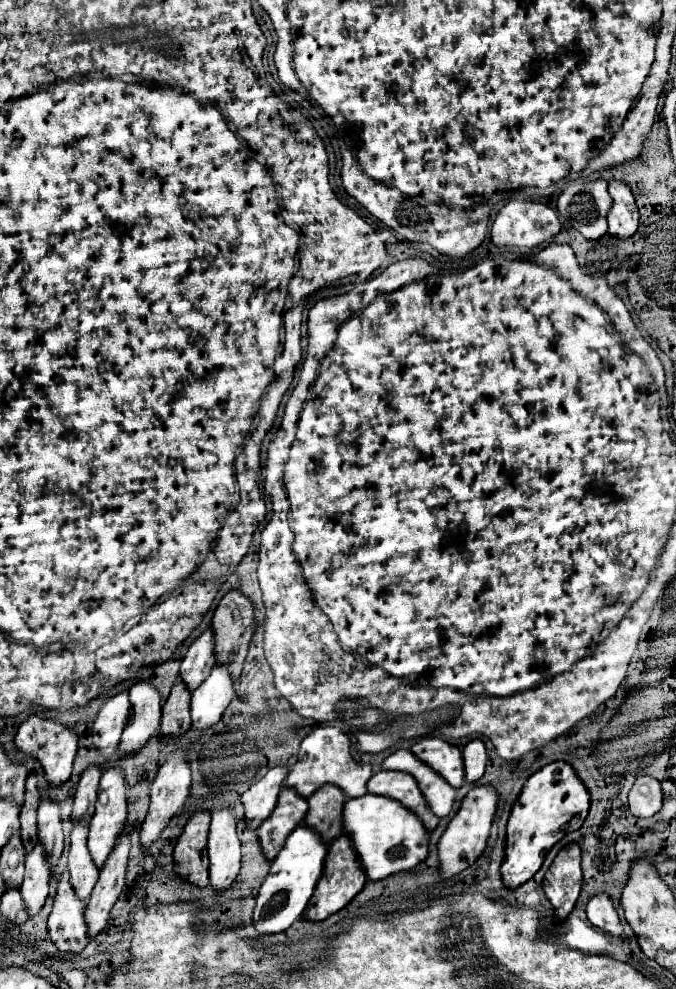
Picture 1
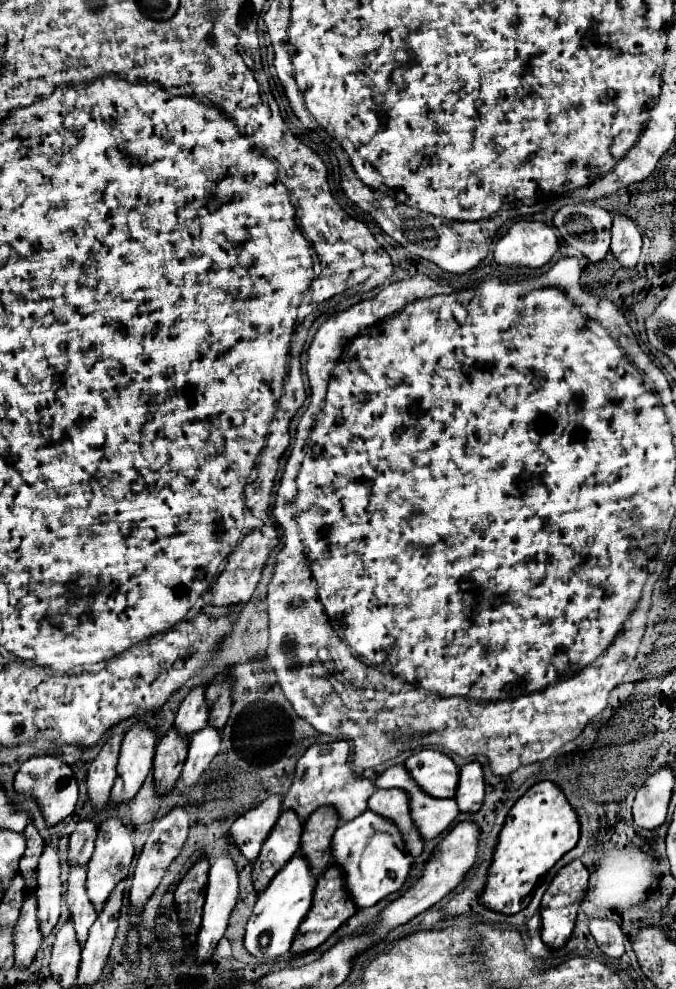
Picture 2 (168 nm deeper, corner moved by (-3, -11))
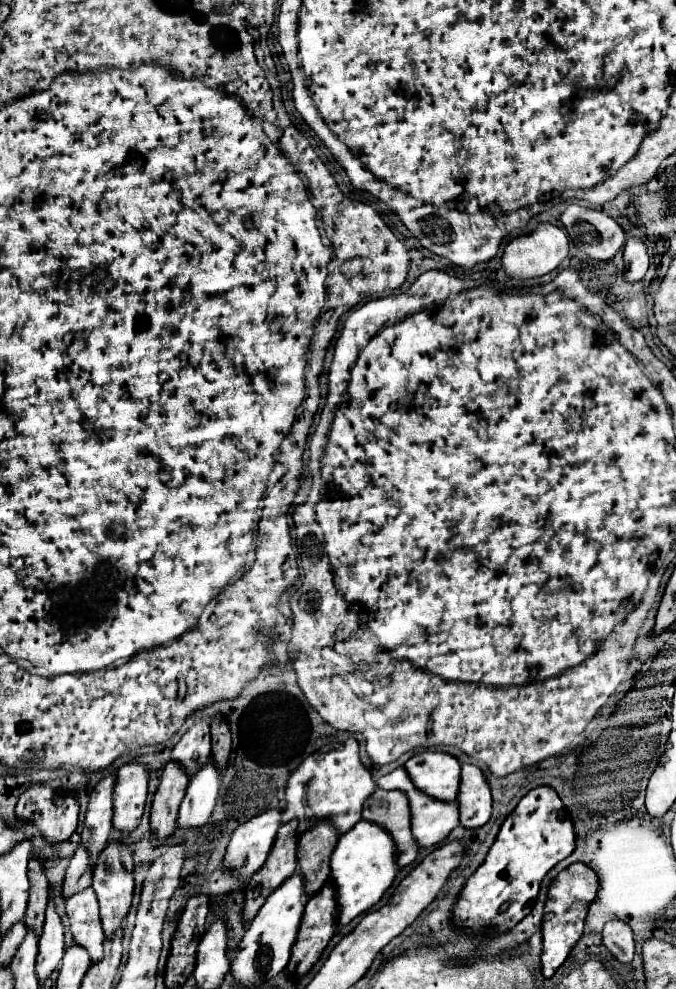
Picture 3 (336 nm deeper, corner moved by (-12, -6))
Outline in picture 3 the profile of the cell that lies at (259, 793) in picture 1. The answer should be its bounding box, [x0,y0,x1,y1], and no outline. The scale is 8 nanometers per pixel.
[224,810,282,882]

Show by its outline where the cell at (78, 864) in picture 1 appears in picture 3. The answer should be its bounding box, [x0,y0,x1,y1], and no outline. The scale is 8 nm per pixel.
[66,888,104,962]

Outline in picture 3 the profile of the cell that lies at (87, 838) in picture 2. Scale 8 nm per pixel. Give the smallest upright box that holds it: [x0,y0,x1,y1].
[62,844,92,896]

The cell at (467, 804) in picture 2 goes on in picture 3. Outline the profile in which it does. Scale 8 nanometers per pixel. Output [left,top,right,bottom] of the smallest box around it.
[458,764,492,828]

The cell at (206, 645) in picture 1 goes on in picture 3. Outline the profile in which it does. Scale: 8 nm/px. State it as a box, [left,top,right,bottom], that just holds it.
[172,720,210,776]

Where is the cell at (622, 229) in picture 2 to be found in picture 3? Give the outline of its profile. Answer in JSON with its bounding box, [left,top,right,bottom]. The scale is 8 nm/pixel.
[624,236,648,282]

